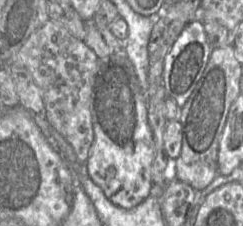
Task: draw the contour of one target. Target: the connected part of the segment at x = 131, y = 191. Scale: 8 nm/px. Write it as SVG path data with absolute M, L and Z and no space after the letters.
M125 49L105 58L98 57L91 94L91 116L94 142L86 161L89 177L113 204L132 209L151 194L156 148L148 123L146 96Z

